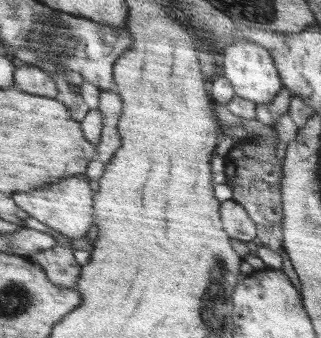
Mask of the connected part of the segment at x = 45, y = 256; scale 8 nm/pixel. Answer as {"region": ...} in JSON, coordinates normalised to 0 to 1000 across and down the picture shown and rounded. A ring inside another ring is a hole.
{"region":[[[178,725],[159,737],[90,751],[84,763],[134,793],[146,825],[165,834],[165,843],[227,852],[255,805],[255,787],[234,772],[221,731]]]}

